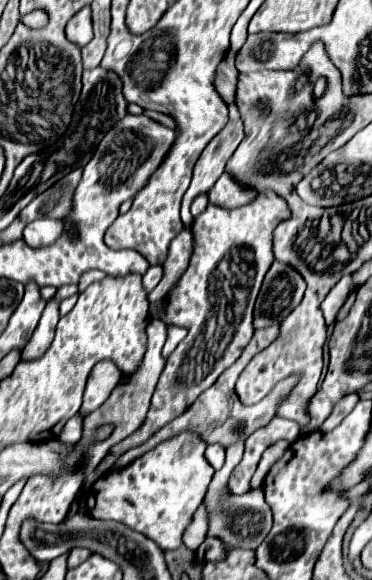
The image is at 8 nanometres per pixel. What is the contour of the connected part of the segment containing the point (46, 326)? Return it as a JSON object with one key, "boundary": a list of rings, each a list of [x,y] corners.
{"boundary":[[[67,285],[67,287],[59,287],[55,293],[55,299],[47,302],[43,317],[33,333],[33,337],[29,339],[29,343],[23,347],[21,351],[21,360],[31,361],[40,358],[49,348],[55,335],[55,328],[60,320],[59,305],[65,297],[77,293],[77,285]]]}

